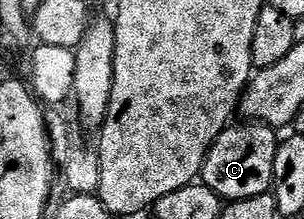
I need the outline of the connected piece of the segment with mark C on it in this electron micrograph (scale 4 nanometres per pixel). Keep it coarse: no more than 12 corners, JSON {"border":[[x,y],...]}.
{"border":[[230,124],[200,180],[226,202],[273,188],[278,130]]}

